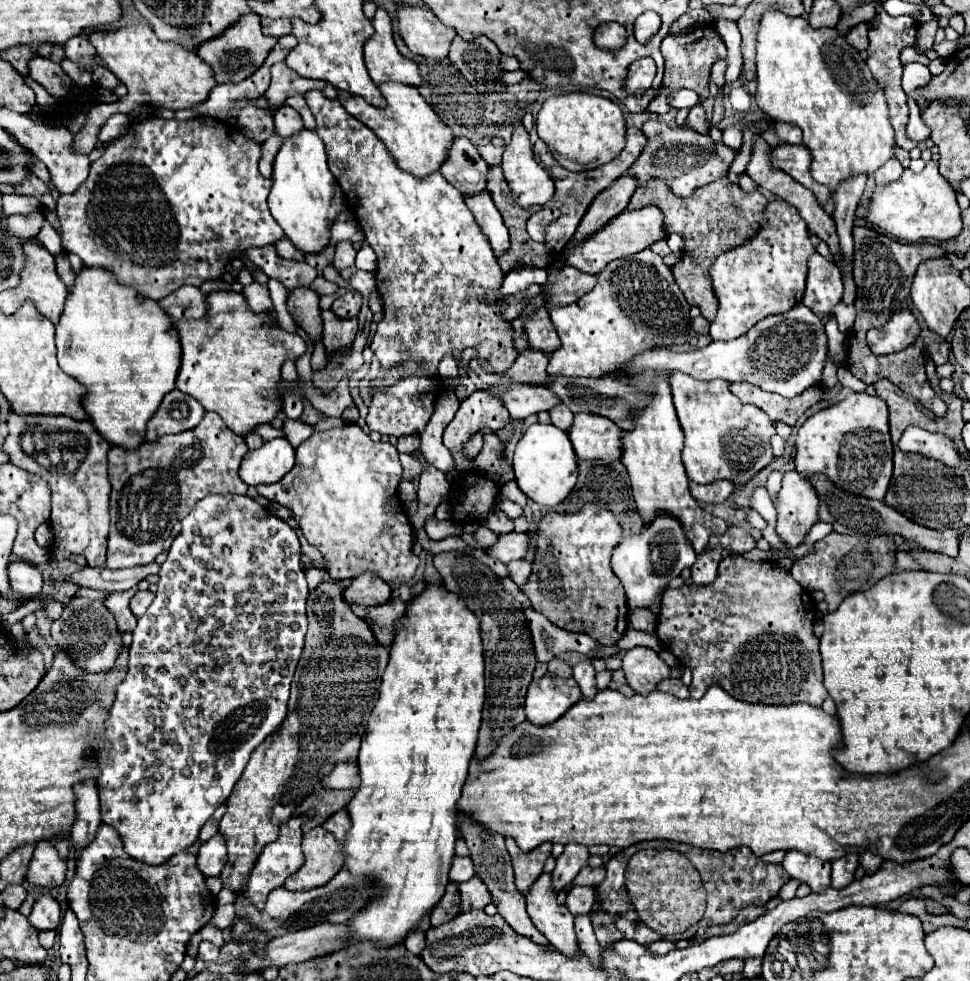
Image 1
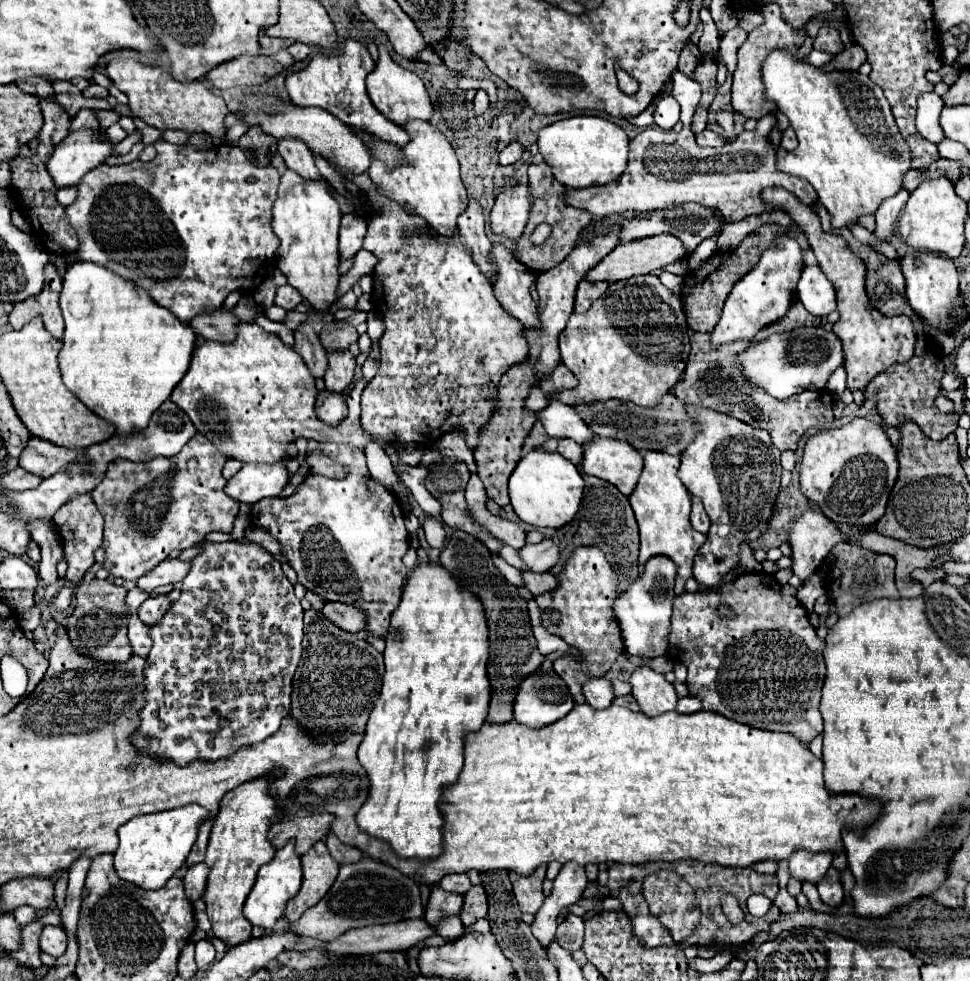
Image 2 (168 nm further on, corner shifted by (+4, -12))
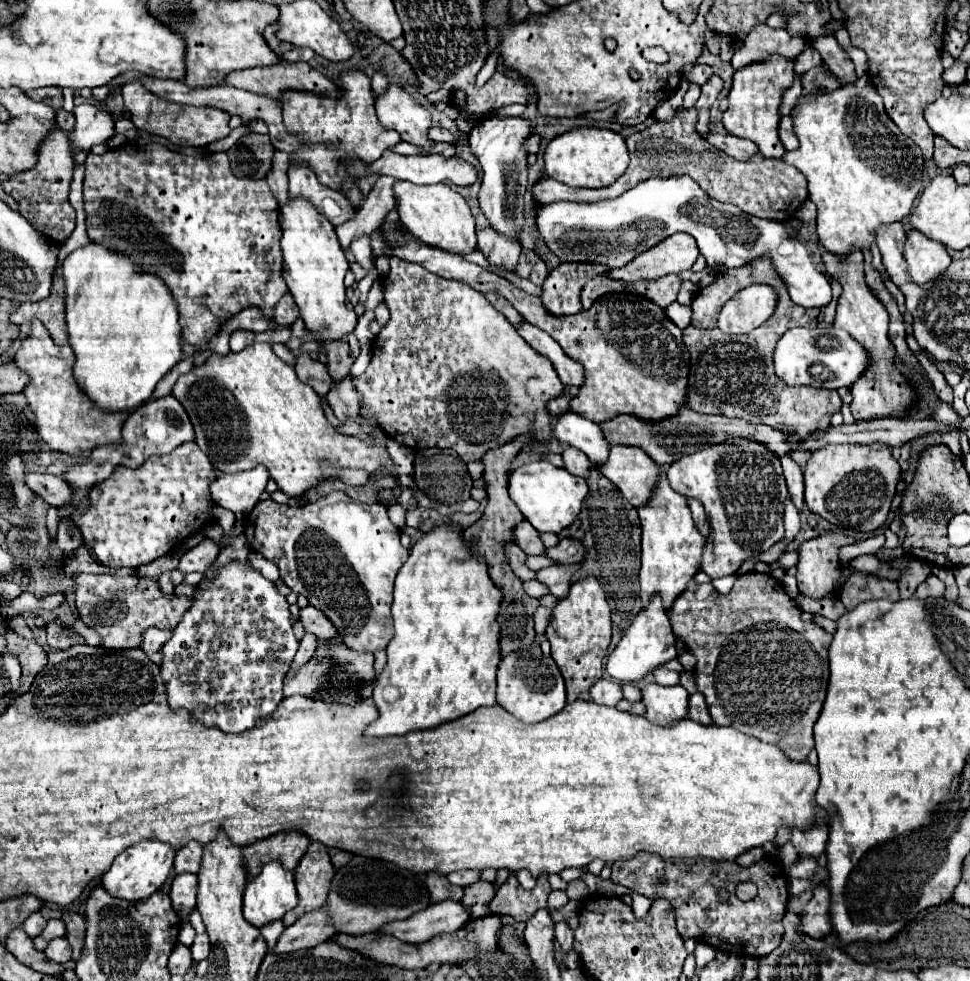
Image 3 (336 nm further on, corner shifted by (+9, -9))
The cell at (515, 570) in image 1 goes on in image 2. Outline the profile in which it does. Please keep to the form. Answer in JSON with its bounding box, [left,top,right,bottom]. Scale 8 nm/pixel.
[522,572,556,594]

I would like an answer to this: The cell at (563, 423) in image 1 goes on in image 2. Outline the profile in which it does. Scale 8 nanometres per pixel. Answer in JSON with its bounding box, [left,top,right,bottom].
[558,438,582,466]

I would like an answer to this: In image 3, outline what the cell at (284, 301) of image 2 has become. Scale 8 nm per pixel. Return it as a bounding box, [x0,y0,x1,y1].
[275,293,299,327]

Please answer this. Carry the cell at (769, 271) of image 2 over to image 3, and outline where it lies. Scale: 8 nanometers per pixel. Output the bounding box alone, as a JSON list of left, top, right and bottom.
[719,285,777,333]

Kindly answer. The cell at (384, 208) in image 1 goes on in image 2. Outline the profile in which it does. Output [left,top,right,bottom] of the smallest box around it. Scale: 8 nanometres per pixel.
[332,164,528,448]

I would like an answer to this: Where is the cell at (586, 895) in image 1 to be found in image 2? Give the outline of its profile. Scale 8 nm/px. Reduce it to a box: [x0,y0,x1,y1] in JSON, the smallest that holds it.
[556,914,584,950]

